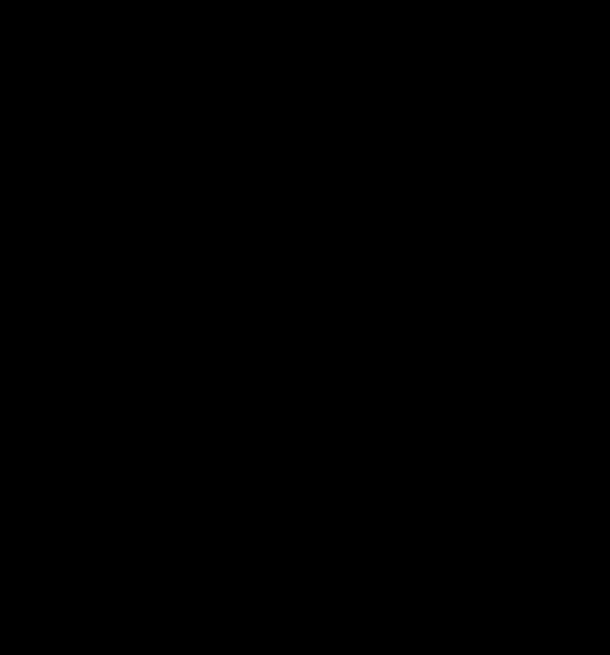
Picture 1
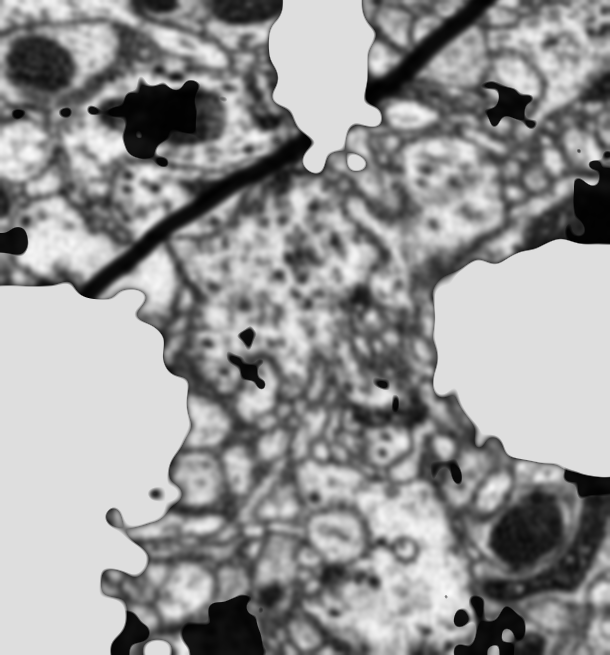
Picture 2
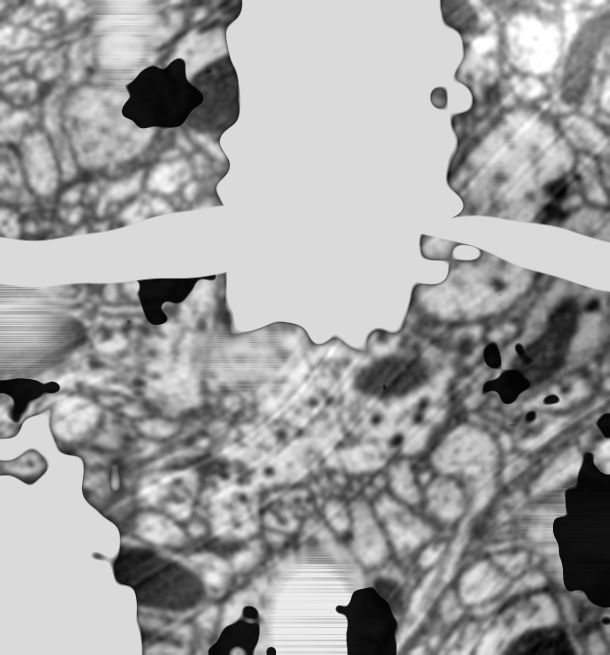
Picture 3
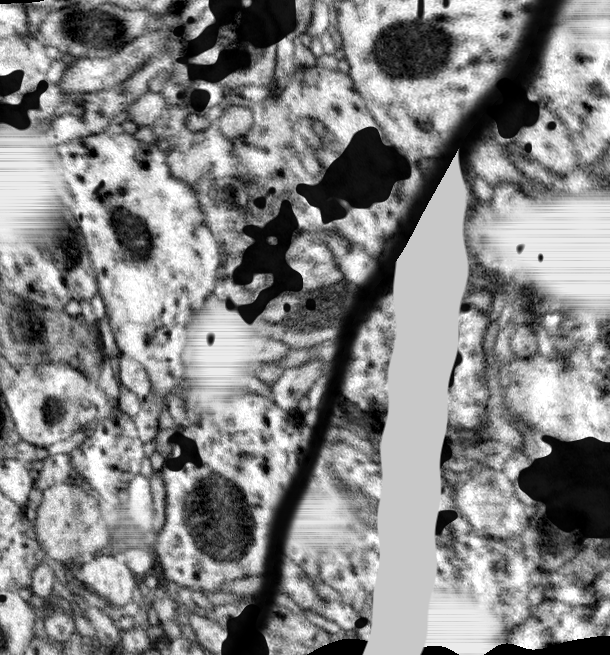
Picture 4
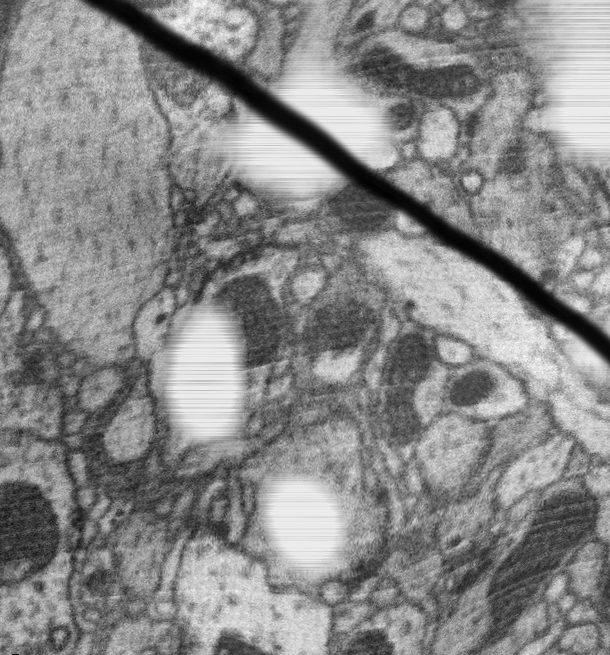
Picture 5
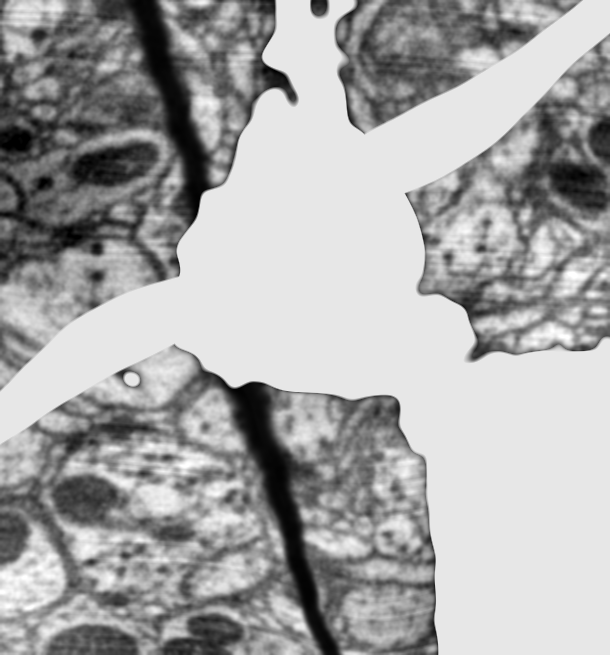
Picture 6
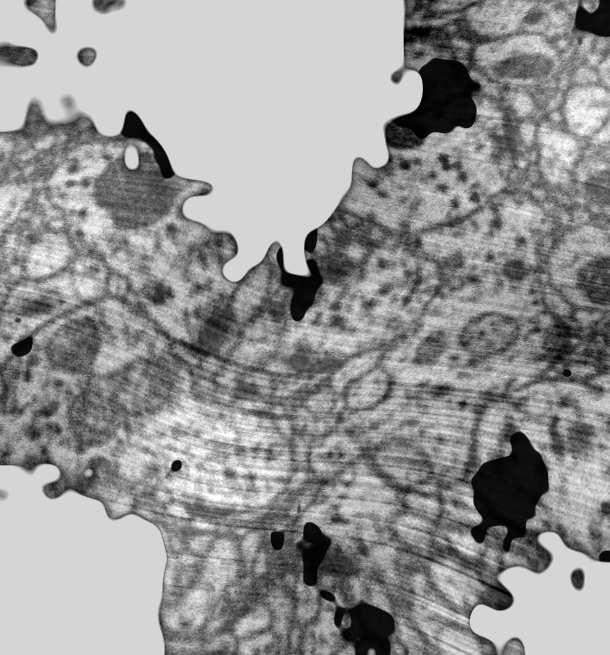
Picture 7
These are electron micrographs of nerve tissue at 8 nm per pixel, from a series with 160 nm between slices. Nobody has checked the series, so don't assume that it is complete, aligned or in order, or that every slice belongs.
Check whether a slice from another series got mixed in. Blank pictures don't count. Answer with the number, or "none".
5

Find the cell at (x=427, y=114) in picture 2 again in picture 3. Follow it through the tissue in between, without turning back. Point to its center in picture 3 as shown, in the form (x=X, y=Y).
(x=166, y=178)

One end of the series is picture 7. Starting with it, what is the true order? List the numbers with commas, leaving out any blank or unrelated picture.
7, 4, 2, 3, 6

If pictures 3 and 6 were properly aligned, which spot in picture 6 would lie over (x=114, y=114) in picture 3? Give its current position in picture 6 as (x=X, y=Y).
(x=386, y=635)

